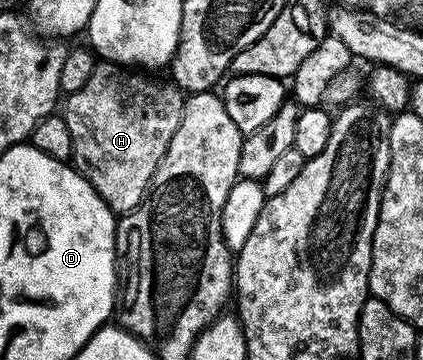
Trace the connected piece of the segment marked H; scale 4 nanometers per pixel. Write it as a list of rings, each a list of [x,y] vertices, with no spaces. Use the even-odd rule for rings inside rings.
[[[101,62],[86,84],[79,91],[68,93],[63,100],[63,115],[73,147],[71,163],[115,214],[134,212],[145,199],[159,162],[163,162],[163,154],[167,154],[167,146],[171,146],[171,138],[175,138],[185,105],[185,96],[176,84],[168,79],[148,80],[145,76],[148,75],[126,70],[120,64]]]

